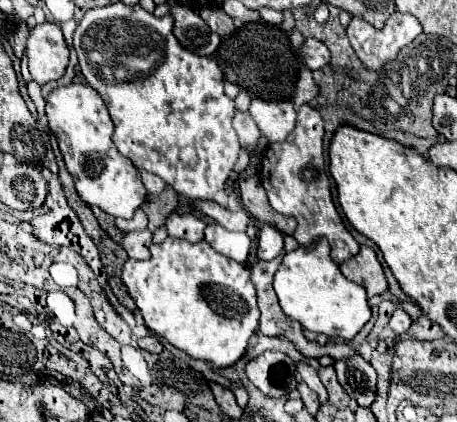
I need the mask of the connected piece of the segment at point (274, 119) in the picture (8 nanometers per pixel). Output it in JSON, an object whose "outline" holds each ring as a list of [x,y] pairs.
{"outline":[[[259,98],[251,102],[249,114],[255,118],[269,144],[283,142],[293,130],[297,118],[297,112],[289,102],[265,102]]]}

